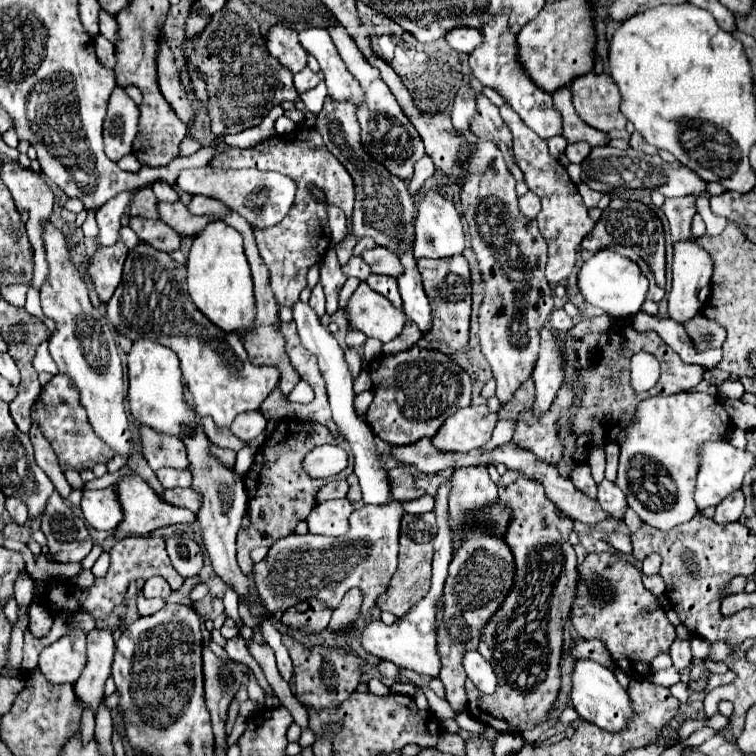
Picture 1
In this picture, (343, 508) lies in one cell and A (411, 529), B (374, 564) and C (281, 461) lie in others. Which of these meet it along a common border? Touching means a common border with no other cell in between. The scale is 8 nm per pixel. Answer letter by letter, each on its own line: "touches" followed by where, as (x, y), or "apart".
A: apart
B: touches (323, 535)
C: touches (310, 511)

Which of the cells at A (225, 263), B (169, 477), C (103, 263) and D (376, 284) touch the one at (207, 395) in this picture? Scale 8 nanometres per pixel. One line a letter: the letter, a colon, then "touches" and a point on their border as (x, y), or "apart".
A: touches (202, 311)
B: apart
C: touches (121, 277)
D: apart

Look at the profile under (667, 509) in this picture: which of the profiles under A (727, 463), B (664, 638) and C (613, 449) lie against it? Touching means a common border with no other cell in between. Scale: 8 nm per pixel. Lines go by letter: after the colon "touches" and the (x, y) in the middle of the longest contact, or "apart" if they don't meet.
A: touches (697, 468)
B: apart
C: touches (618, 461)

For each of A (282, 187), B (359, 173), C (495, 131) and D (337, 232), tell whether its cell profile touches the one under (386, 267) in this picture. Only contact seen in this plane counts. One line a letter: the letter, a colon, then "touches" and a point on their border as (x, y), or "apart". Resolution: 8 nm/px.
A: apart
B: touches (386, 247)
C: apart
D: apart

